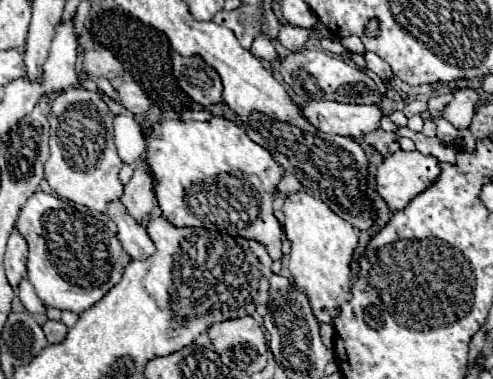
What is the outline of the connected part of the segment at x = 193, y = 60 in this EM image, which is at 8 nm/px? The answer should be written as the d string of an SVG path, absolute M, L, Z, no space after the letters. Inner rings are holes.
M174 53L172 69L178 85L200 105L214 105L222 99L222 79L202 57L182 57Z

